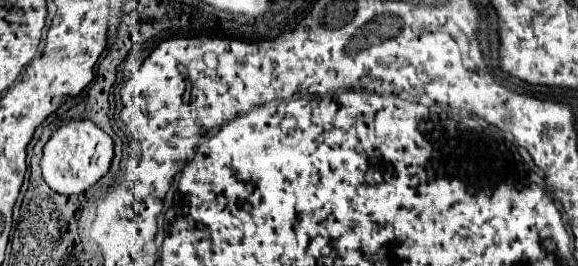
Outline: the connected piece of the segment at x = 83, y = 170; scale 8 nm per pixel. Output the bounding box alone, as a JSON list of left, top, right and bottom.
[41,120,113,194]

